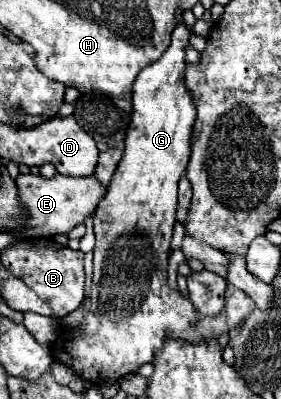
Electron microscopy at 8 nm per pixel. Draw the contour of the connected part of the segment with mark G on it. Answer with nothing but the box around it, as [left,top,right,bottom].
[52,24,254,383]

